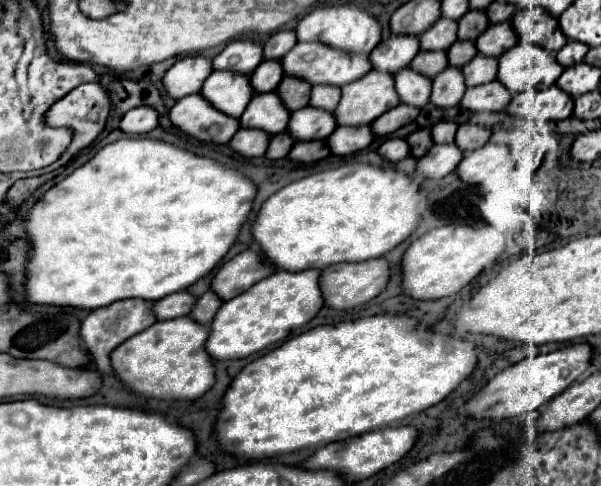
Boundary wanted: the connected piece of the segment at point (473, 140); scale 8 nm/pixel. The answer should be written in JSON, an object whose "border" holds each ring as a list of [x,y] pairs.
{"border":[[[464,123],[464,125],[458,127],[458,131],[456,131],[456,141],[454,141],[454,143],[456,143],[456,147],[458,147],[460,151],[466,153],[466,151],[474,151],[474,149],[486,145],[488,139],[490,139],[490,131],[488,131],[488,129],[476,127],[476,125],[472,125],[472,123]]]}

